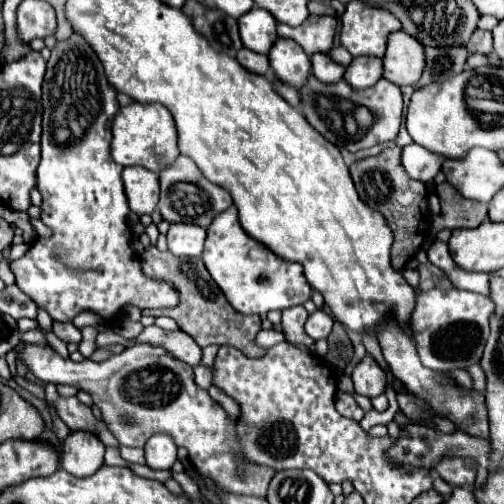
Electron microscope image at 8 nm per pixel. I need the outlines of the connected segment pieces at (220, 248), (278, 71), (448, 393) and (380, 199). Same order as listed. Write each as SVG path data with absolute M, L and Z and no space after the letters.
M231 205L227 211L217 215L207 231L205 251L201 255L213 281L219 285L227 301L239 313L265 315L273 309L283 311L295 305L303 305L311 299L311 287L303 275L299 263L279 261L265 245L251 239L237 221L237 207Z
M277 39L269 51L269 61L277 81L287 83L297 91L305 87L305 79L311 75L311 59L301 51L301 45L289 39Z
M395 323L391 325L383 325L379 329L379 345L383 349L383 357L389 363L391 373L401 379L405 383L405 387L417 395L419 399L427 401L437 413L441 413L445 419L449 419L451 423L457 425L459 431L465 431L467 435L477 435L481 439L489 439L489 419L487 419L487 407L485 407L485 397L483 393L475 391L475 389L463 389L457 383L451 381L449 373L445 371L429 371L419 355L417 355L417 347L415 343L401 331L401 327L397 327Z
M401 147L383 149L379 155L365 157L355 161L351 167L351 177L355 181L359 197L373 209L381 211L393 229L395 243L391 249L391 261L395 269L403 269L409 259L415 257L417 249L423 245L427 237L427 219L429 219L429 205L427 205L427 187L419 181L409 179L401 165Z

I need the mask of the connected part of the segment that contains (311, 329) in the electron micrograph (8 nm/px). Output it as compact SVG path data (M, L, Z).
M317 309L315 313L311 313L311 315L307 317L305 333L307 333L309 337L313 337L315 341L317 341L317 339L327 339L327 335L331 333L331 327L333 327L331 315L327 315L325 311Z

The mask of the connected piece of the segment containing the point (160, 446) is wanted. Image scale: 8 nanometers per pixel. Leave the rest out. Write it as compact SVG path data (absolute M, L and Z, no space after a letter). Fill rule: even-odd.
M153 435L145 445L147 467L151 469L171 469L177 459L177 447L169 435Z

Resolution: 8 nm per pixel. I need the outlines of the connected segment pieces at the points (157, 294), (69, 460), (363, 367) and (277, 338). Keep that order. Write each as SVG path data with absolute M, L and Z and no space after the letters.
M73 31L67 41L57 41L47 61L43 81L43 137L41 163L37 167L37 187L43 195L41 221L53 229L53 237L39 237L21 259L11 261L17 287L27 293L39 309L45 309L53 321L73 321L77 313L91 309L107 323L115 323L121 307L127 303L139 309L157 309L173 307L179 301L177 291L169 283L147 279L141 273L141 261L129 245L131 231L127 225L129 207L121 181L123 167L113 163L113 157L109 155L109 143L113 139L111 125L119 109L117 91L107 81L103 63L97 59L97 53L89 43L85 43L85 37Z
M73 431L63 441L61 469L75 477L89 477L103 467L103 453L105 447L95 435Z
M367 355L351 373L351 379L353 379L353 385L355 385L355 393L359 395L365 395L369 399L381 395L385 391L385 385L387 385L387 375L385 371L377 365L377 361Z
M273 329L271 331L259 331L257 337L255 337L255 343L261 345L261 347L265 347L265 349L269 349L275 343L281 343L281 341L285 341L283 333L281 331L273 331Z

